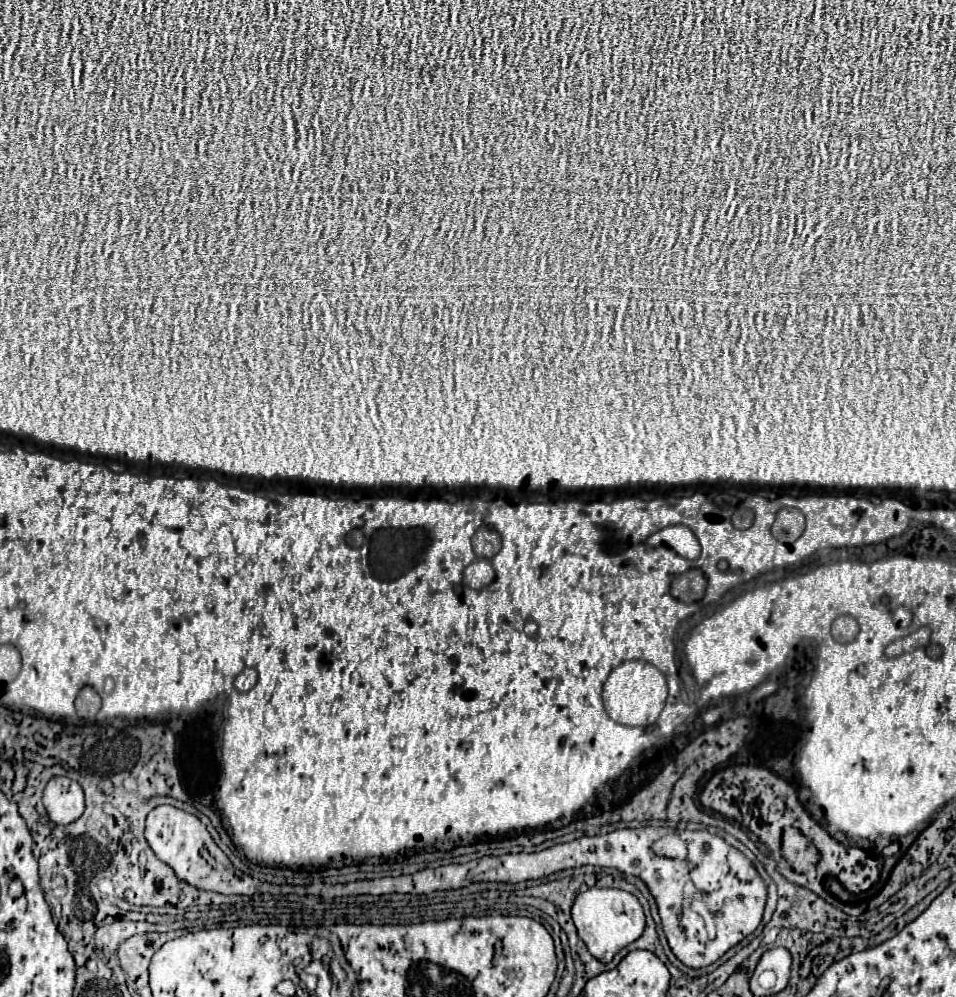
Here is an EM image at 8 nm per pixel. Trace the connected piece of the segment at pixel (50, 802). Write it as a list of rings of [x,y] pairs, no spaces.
[[[52,777],[42,801],[50,821],[56,825],[70,825],[84,813],[84,789],[68,777]]]

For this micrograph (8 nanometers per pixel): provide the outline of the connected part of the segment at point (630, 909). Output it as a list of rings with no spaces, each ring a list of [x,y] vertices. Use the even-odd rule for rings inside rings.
[[[592,887],[584,893],[578,893],[570,913],[576,925],[578,937],[586,943],[590,955],[602,963],[610,963],[614,955],[620,953],[632,941],[636,941],[646,927],[646,917],[644,917],[640,901],[632,893],[622,889]]]

